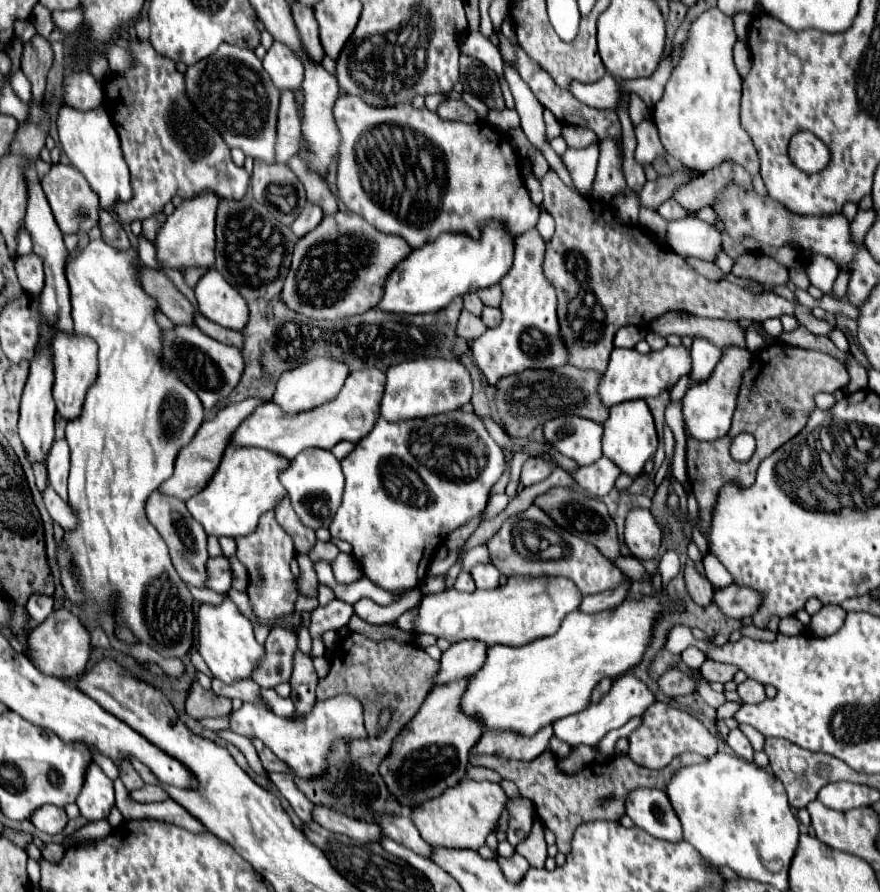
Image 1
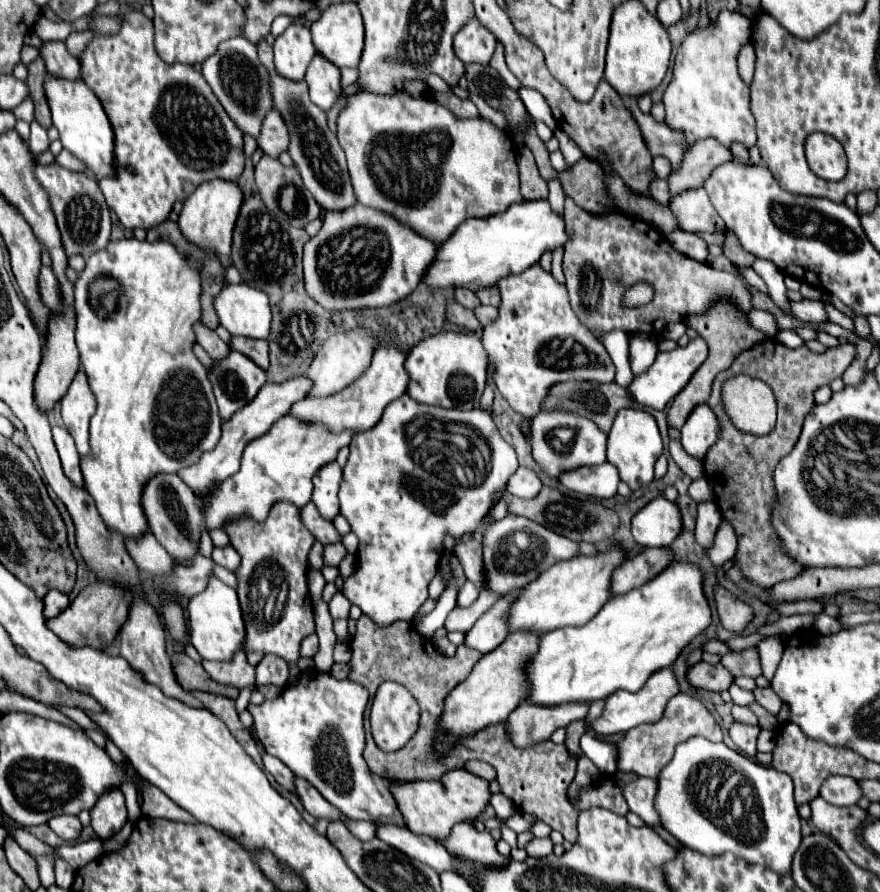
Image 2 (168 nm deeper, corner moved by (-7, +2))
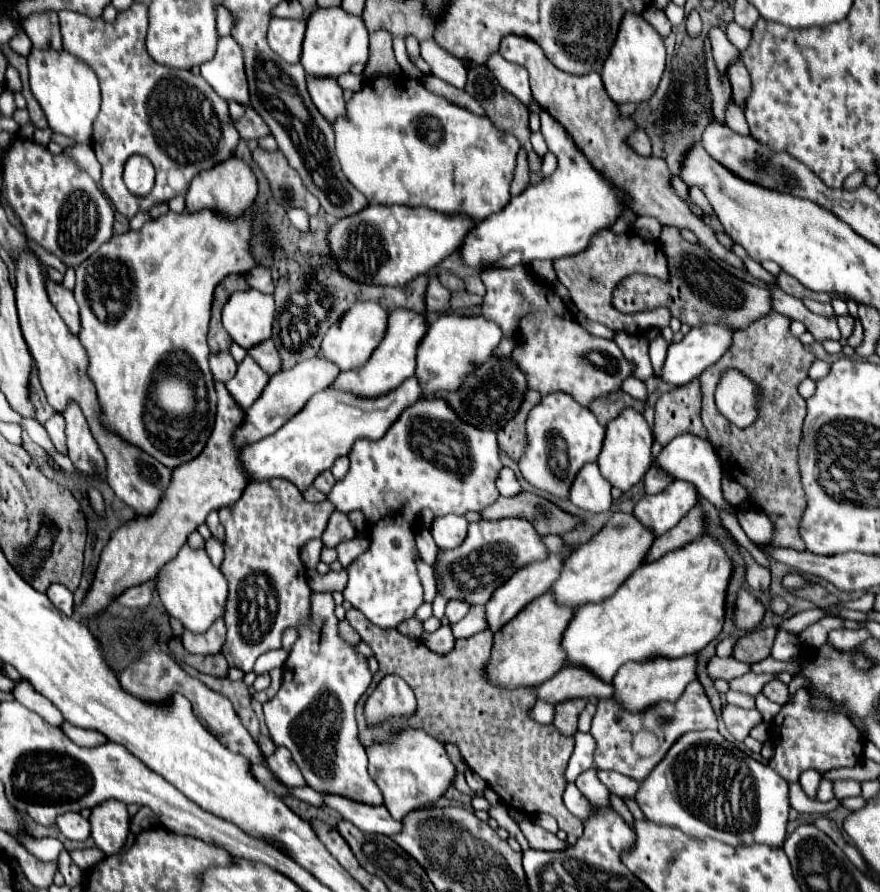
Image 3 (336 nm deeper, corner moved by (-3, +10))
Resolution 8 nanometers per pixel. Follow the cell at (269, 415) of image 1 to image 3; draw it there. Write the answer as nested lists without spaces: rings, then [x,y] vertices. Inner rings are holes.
[[[398,307],[396,311],[390,313],[386,337],[382,339],[378,349],[372,353],[372,357],[364,363],[364,367],[356,367],[340,373],[340,377],[332,383],[332,387],[342,391],[352,391],[354,395],[360,395],[360,397],[380,397],[400,387],[416,371],[416,349],[422,337],[426,335],[426,331],[428,331],[428,319],[424,315]]]

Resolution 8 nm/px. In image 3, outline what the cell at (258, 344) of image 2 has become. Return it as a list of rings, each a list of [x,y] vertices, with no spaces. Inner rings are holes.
[[[268,339],[260,345],[256,345],[252,351],[248,351],[250,357],[254,357],[254,361],[268,373],[268,375],[276,375],[278,371],[282,371],[282,363],[280,363],[280,353],[276,351],[276,345]]]

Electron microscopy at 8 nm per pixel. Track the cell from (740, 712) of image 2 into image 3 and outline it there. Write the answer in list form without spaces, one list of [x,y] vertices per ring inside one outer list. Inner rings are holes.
[[[728,689],[726,701],[732,703],[732,705],[738,705],[738,707],[744,707],[744,709],[752,709],[754,707],[754,697],[752,695],[742,693],[742,691],[734,691],[734,689]]]

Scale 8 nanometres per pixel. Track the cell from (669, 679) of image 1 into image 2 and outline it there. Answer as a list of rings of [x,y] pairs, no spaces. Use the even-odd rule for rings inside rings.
[[[696,663],[688,669],[686,675],[688,685],[692,685],[694,689],[706,689],[706,691],[726,691],[728,685],[732,683],[732,675],[718,663],[718,665],[710,665],[710,663]]]

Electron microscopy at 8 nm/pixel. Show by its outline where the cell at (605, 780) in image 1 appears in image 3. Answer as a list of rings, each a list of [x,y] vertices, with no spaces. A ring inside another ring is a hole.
[[[356,609],[346,613],[346,621],[360,633],[362,641],[372,647],[380,665],[355,708],[358,737],[364,747],[376,742],[383,743],[404,729],[424,729],[442,743],[454,743],[468,767],[500,795],[504,805],[526,815],[548,813],[568,835],[582,835],[582,825],[576,823],[576,817],[572,817],[562,803],[562,793],[566,787],[564,771],[568,765],[568,741],[574,741],[574,737],[560,735],[552,723],[542,725],[528,717],[528,711],[536,703],[536,687],[500,689],[486,679],[484,669],[492,651],[490,631],[482,631],[468,639],[458,639],[452,653],[438,655],[418,639],[408,639],[396,629],[384,631],[380,627],[372,627],[372,623],[368,623],[368,619],[364,619],[364,615],[360,615]],[[386,675],[398,675],[412,687],[416,696],[416,711],[405,721],[392,719],[391,723],[370,727],[366,723],[363,706]]]

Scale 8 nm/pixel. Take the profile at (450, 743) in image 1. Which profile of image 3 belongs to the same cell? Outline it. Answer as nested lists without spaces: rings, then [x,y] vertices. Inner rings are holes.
[[[550,591],[528,603],[514,619],[510,619],[500,631],[494,633],[492,657],[486,669],[488,679],[500,687],[538,687],[540,683],[554,677],[564,667],[564,649],[560,649],[560,639],[572,615],[574,611],[560,607],[556,599],[552,599]]]

